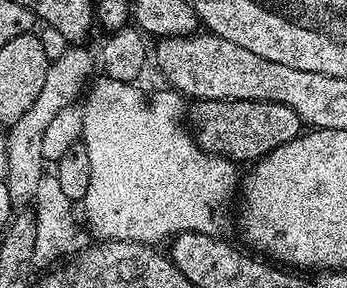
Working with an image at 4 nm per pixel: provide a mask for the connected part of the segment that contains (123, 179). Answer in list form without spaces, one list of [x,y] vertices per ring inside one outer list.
[[[102,75],[91,82],[85,94],[83,102],[83,105],[85,105],[82,113],[82,136],[80,137],[83,145],[88,149],[89,160],[92,163],[92,173],[89,178],[87,195],[80,202],[80,211],[84,216],[85,226],[91,236],[97,237],[99,240],[137,239],[139,241],[158,241],[154,239],[163,239],[163,241],[166,241],[180,234],[181,231],[199,231],[208,235],[212,231],[210,226],[221,221],[222,210],[229,205],[230,198],[233,195],[235,198],[236,188],[240,183],[240,171],[239,175],[237,171],[239,168],[233,160],[220,155],[211,155],[199,145],[184,122],[186,103],[183,96],[173,89],[152,89],[150,91],[138,88],[138,85],[116,81],[114,78]]]

